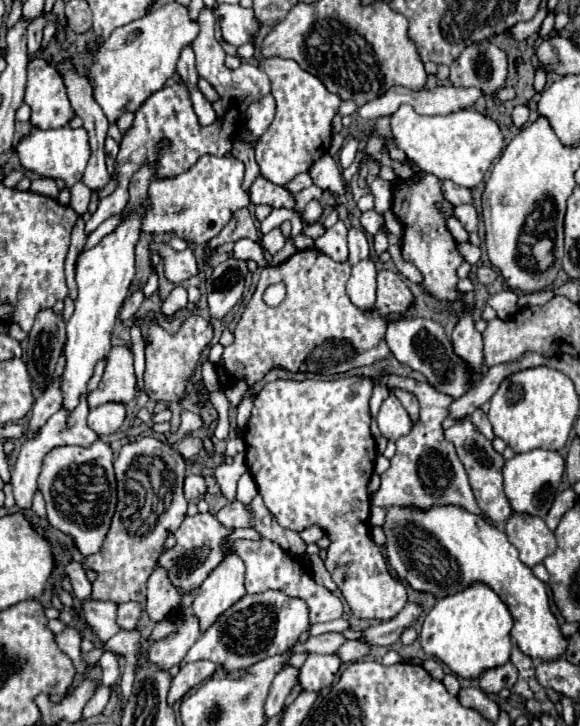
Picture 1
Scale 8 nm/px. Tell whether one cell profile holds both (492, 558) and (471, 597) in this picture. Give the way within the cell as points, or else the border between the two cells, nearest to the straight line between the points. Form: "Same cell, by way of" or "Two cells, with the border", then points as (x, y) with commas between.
Two cells, with the border (437, 599), (463, 592), (475, 583), (486, 584), (488, 588), (496, 592), (512, 615), (513, 626), (510, 636), (514, 644)

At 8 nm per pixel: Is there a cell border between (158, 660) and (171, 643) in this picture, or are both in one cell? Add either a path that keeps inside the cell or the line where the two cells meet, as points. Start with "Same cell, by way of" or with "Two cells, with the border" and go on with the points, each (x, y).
Same cell, by way of (163, 652)

